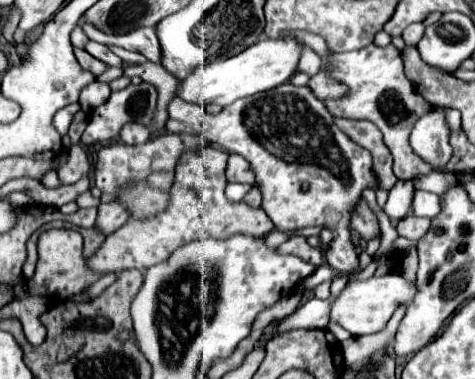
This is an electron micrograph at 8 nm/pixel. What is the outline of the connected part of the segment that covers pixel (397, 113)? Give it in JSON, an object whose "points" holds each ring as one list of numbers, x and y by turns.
{"points":[[369,44,367,48,347,52,347,54,335,54,329,52,323,58,321,70,335,82,341,82,347,86,347,96,335,98,335,100,323,100,327,104,327,110,333,116,339,118,355,118,355,120,369,120,373,122,381,134,385,146,393,154,393,174,399,180,411,180,417,174,429,174,433,168,419,160,419,156,409,146,409,134,415,124,415,120,427,112,427,100,415,92,413,84,403,74,403,60,401,52,389,44,389,46,375,46]]}

